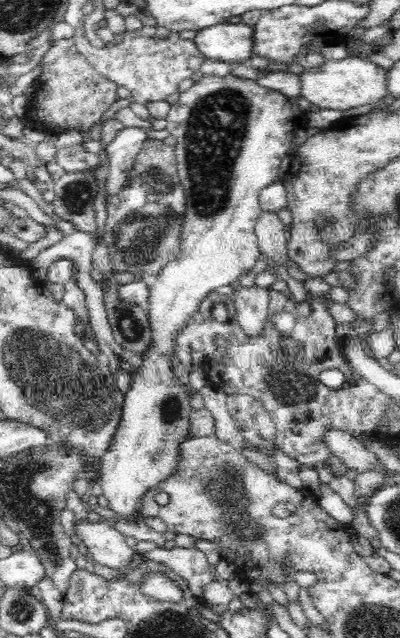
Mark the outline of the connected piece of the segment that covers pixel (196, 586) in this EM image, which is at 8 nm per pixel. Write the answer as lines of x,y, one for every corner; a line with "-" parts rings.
182,547
155,548
142,554
146,561
153,561
159,565
169,567
173,573
177,573
181,579
188,583
190,592
195,597
202,597
202,587
213,582
216,576
207,558
194,547
183,549

